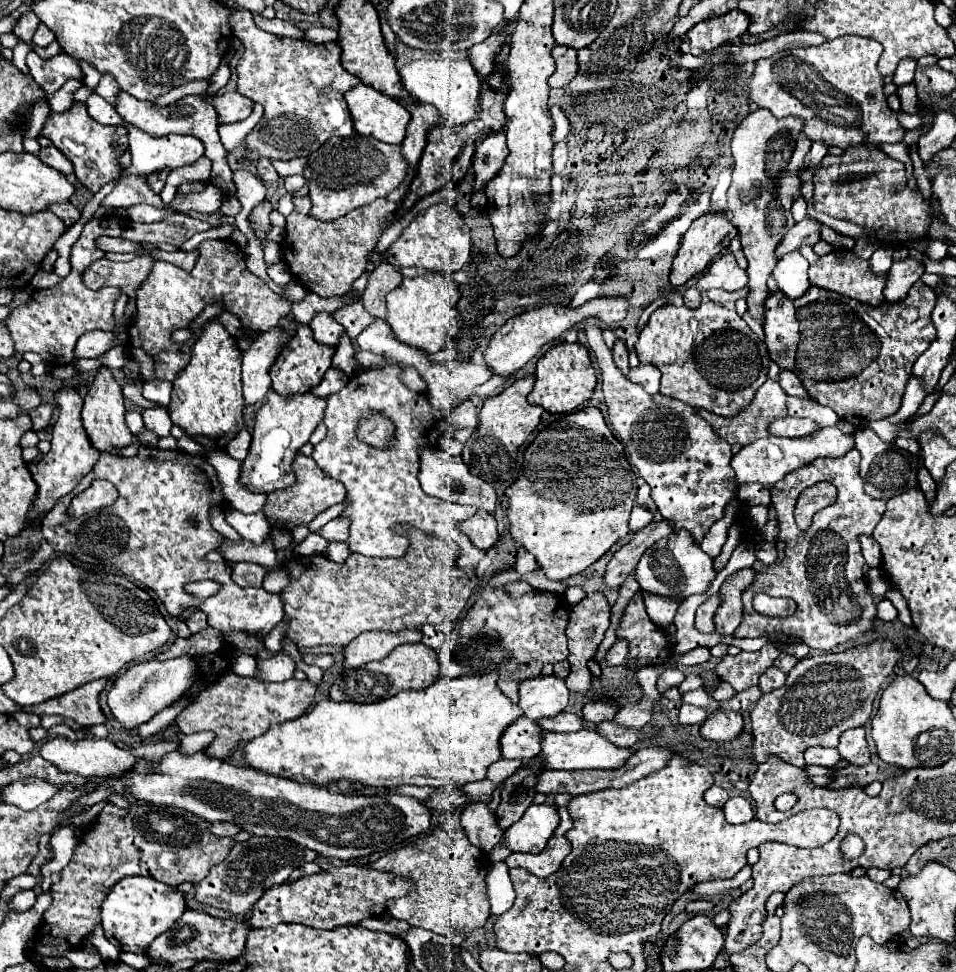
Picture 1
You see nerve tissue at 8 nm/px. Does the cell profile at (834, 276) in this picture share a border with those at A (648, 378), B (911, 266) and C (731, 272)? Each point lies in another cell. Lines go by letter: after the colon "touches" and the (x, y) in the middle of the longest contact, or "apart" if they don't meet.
A: apart
B: touches (884, 287)
C: apart

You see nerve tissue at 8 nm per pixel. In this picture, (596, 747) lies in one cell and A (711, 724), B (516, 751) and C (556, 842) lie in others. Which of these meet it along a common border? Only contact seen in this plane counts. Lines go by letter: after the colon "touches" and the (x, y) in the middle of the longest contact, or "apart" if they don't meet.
A: apart
B: touches (540, 747)
C: apart

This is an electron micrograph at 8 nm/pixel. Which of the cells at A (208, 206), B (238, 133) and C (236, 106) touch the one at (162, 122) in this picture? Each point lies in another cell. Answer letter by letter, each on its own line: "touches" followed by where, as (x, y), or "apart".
A: touches (219, 187)
B: touches (221, 140)
C: touches (213, 106)

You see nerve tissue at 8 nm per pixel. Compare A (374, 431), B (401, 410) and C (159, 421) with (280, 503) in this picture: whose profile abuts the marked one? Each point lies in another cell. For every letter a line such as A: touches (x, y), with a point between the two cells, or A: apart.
A: apart
B: touches (329, 476)
C: apart

